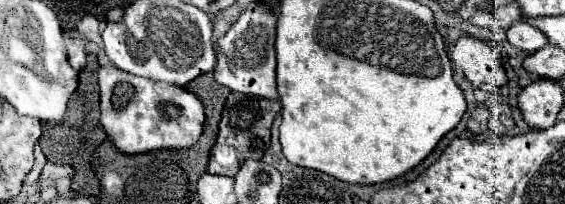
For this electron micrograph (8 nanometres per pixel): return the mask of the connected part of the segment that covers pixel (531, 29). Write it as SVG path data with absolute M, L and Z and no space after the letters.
M515 22L515 26L507 30L507 40L513 46L529 52L535 52L547 44L547 36L541 30L535 30L535 26L527 22Z

